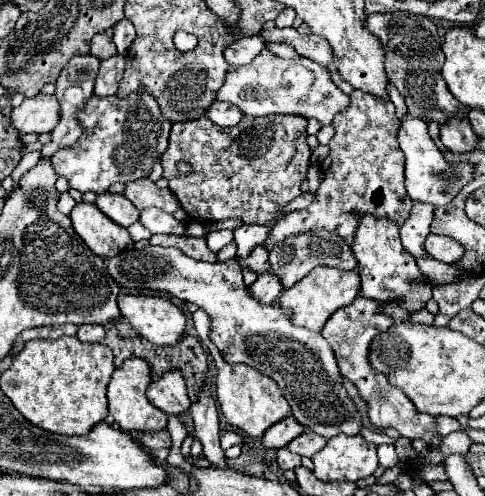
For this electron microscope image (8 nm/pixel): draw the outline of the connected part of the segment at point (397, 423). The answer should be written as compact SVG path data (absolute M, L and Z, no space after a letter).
M355 297L353 303L337 309L331 315L331 319L325 323L321 335L329 341L329 345L335 351L341 375L347 377L355 385L359 397L367 403L369 419L371 419L373 425L379 425L379 427L385 427L385 429L395 429L405 439L411 439L411 441L423 439L431 447L437 447L441 443L441 437L435 433L435 419L431 415L419 413L415 409L415 405L407 399L407 395L401 389L389 385L387 375L375 371L369 363L371 339L377 333L381 333L381 331L385 331L393 325L393 319L383 313L383 307L385 305L379 305L379 301L375 301L375 299Z

